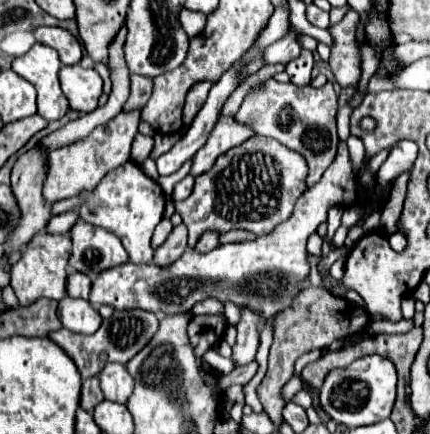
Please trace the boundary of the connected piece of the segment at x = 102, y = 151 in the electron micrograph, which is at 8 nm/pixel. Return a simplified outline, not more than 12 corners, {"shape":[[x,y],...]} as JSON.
{"shape":[[138,111],[116,115],[86,139],[46,157],[44,199],[94,189],[130,161]]}

